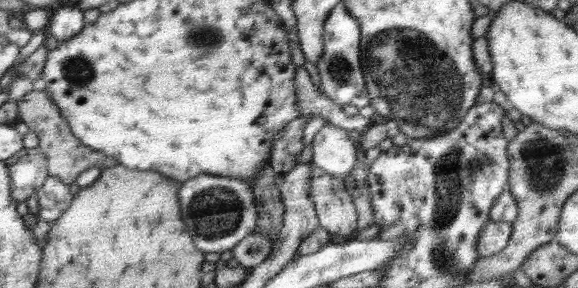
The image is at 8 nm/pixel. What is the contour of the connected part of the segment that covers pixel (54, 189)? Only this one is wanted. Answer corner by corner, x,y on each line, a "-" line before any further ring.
48,176
36,193
39,206
37,217
49,222
56,221
63,216
73,200
73,194
69,192
67,183
57,177

